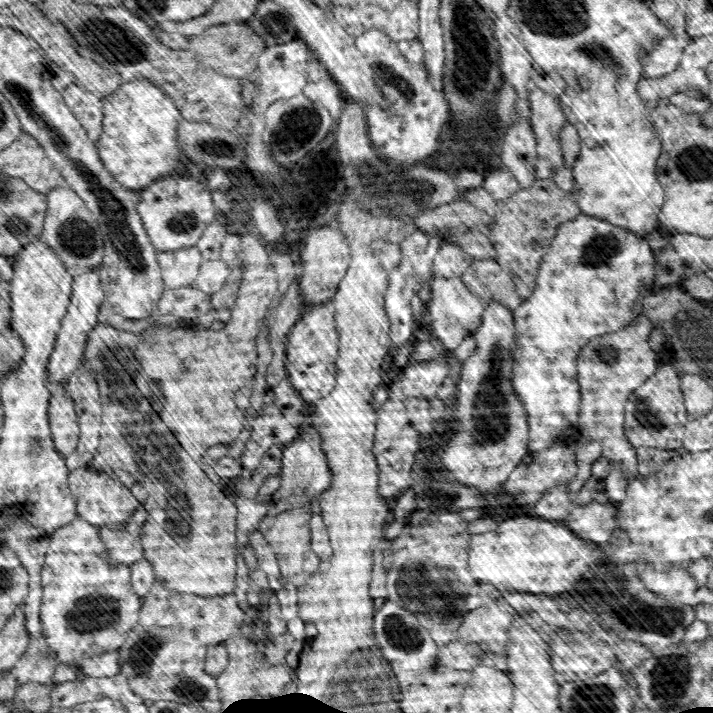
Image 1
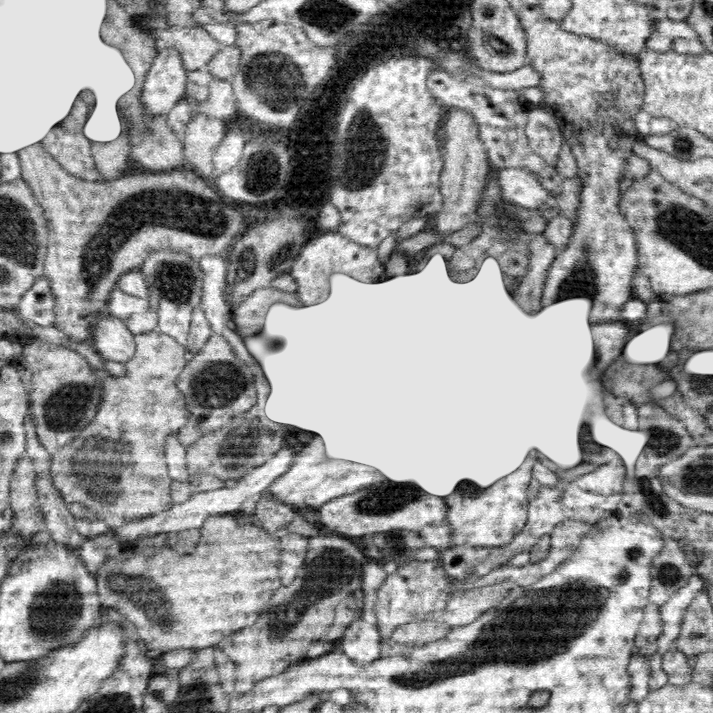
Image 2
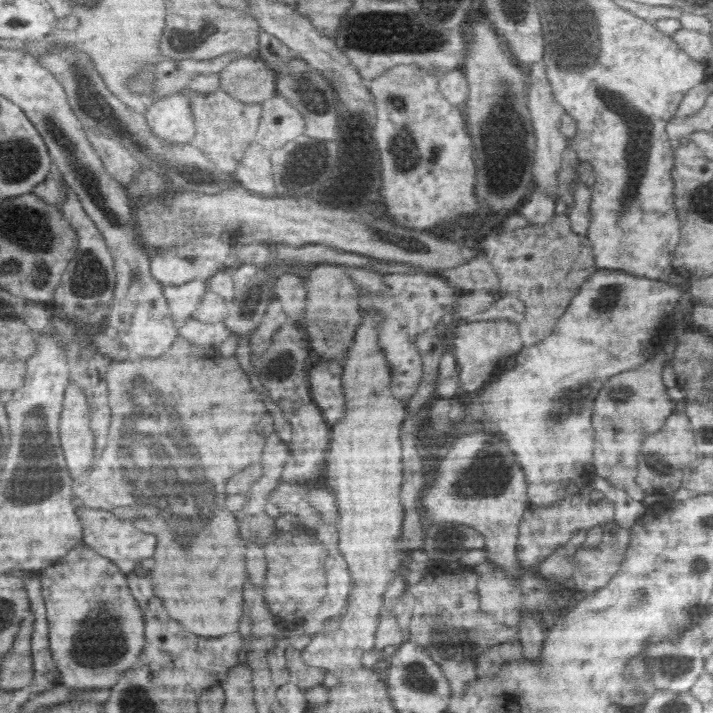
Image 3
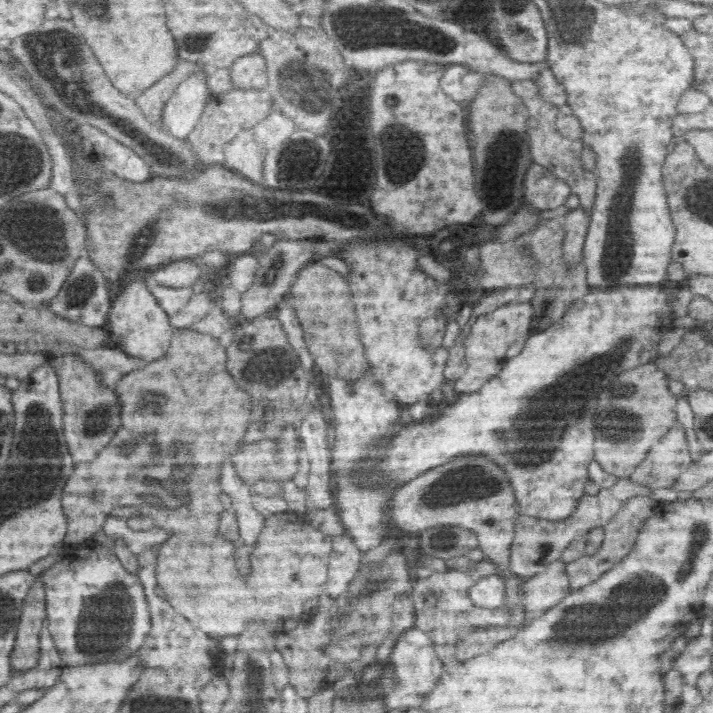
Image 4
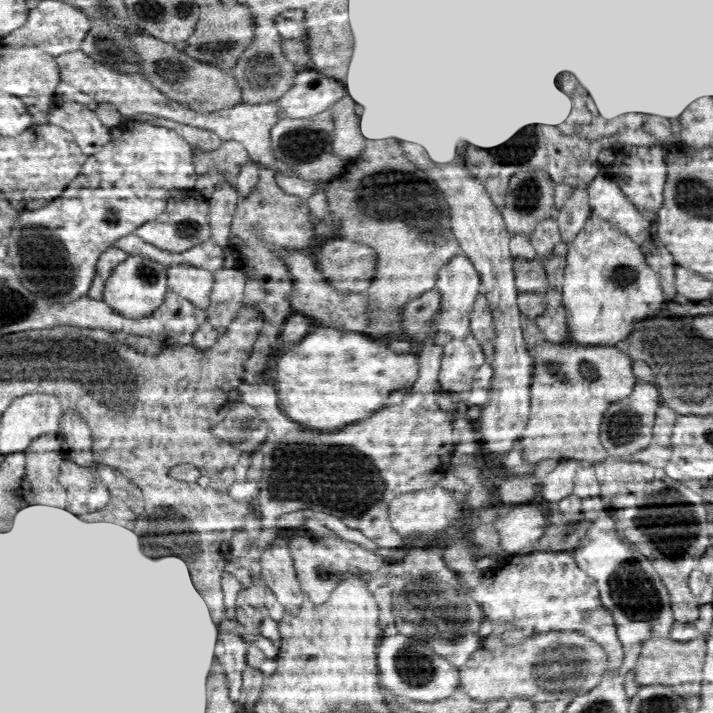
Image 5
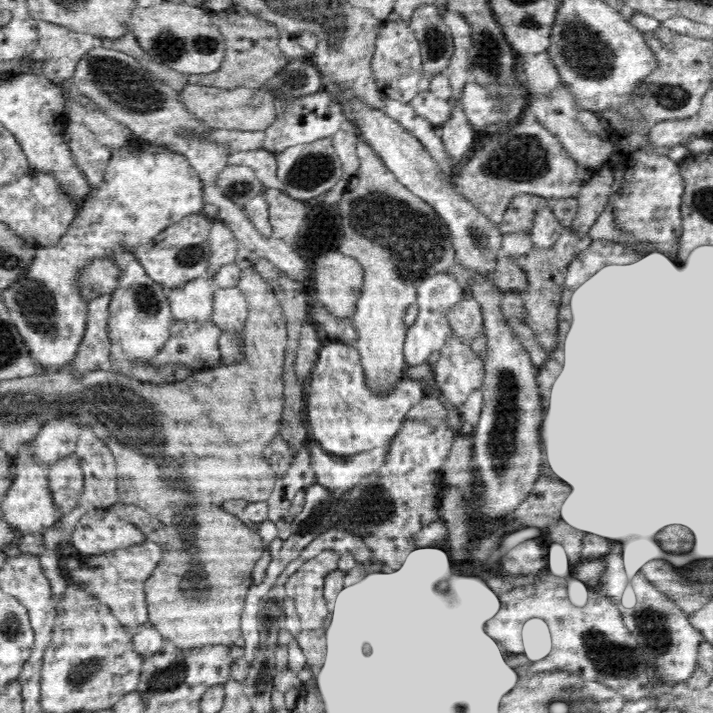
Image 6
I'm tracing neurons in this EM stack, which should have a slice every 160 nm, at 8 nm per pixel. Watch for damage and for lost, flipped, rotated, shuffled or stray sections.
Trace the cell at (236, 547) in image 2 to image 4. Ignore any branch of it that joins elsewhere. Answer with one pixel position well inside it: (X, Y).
(181, 416)

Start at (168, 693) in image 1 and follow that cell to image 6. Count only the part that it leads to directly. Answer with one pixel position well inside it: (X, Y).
(175, 680)

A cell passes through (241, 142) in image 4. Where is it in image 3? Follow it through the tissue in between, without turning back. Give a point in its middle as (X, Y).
(255, 172)

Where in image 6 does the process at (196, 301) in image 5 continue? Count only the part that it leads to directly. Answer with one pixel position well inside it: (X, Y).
(194, 302)

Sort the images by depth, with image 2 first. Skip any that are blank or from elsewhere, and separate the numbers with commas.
2, 4, 3, 1, 6, 5

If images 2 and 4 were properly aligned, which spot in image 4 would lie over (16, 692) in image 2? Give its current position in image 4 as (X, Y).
(77, 678)

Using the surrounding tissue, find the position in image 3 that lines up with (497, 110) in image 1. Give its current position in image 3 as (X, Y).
(527, 157)

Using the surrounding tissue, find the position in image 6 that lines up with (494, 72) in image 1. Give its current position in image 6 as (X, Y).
(522, 116)

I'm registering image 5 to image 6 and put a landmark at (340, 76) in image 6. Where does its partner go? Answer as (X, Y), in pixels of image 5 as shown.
(323, 38)

